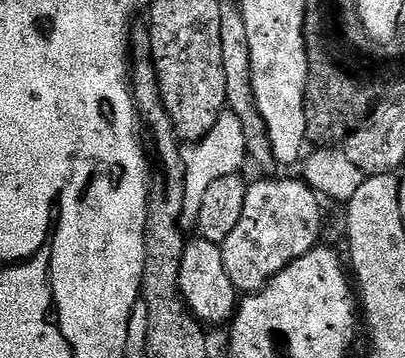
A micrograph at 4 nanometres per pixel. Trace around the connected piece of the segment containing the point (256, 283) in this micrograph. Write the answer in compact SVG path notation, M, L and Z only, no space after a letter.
M259 179L251 181L245 195L245 207L241 211L241 219L237 227L225 239L221 246L225 259L225 271L229 271L229 279L240 294L250 295L257 292L274 279L289 263L301 259L310 249L320 244L319 232L323 229L323 205L320 194L311 188L306 180L271 181L275 179Z

